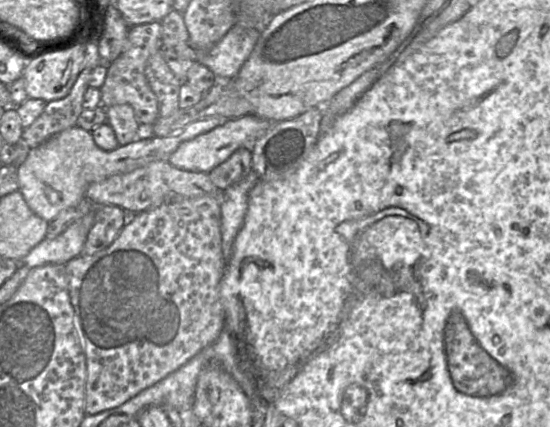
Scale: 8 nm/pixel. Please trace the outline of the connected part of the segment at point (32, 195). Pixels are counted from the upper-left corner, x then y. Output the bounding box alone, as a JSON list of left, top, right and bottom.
[17,115,228,222]

